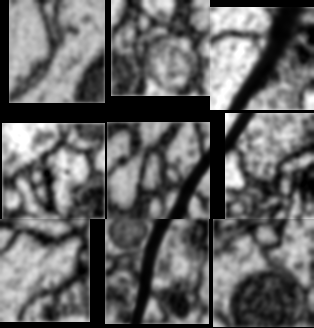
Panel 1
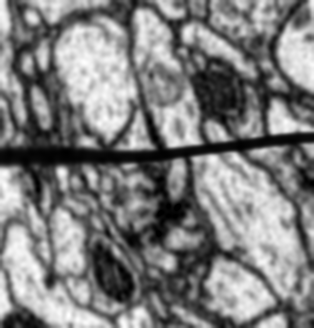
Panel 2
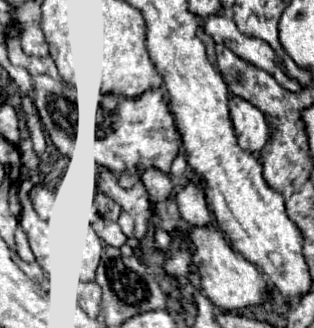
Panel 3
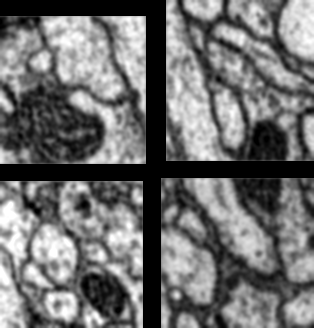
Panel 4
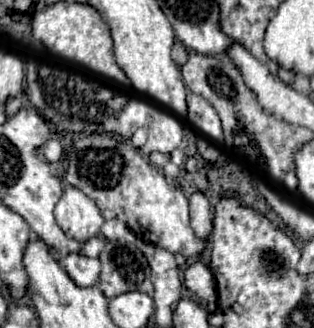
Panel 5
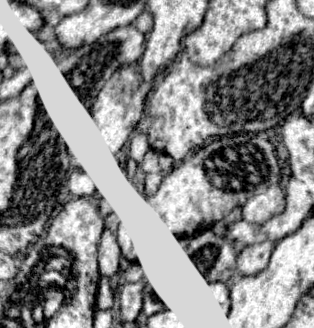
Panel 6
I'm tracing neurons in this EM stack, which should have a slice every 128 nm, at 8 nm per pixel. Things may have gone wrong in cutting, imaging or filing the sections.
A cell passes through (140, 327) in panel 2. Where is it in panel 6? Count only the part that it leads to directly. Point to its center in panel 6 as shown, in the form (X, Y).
(175, 327)

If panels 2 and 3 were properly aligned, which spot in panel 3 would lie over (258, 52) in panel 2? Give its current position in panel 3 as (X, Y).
(269, 38)

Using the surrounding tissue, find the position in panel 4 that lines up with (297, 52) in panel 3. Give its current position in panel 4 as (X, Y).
(292, 49)

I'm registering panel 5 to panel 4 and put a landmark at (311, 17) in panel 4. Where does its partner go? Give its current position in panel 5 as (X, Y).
(298, 29)

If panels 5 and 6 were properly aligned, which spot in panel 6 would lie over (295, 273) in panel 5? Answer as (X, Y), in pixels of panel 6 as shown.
(29, 297)

